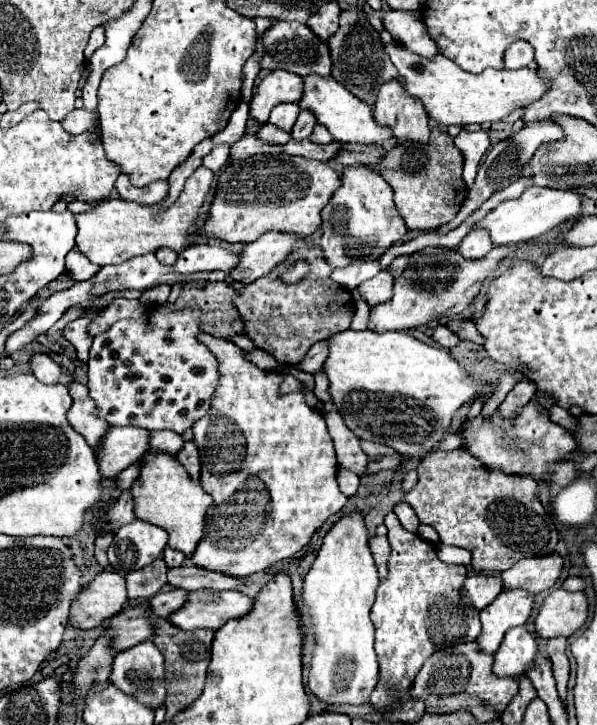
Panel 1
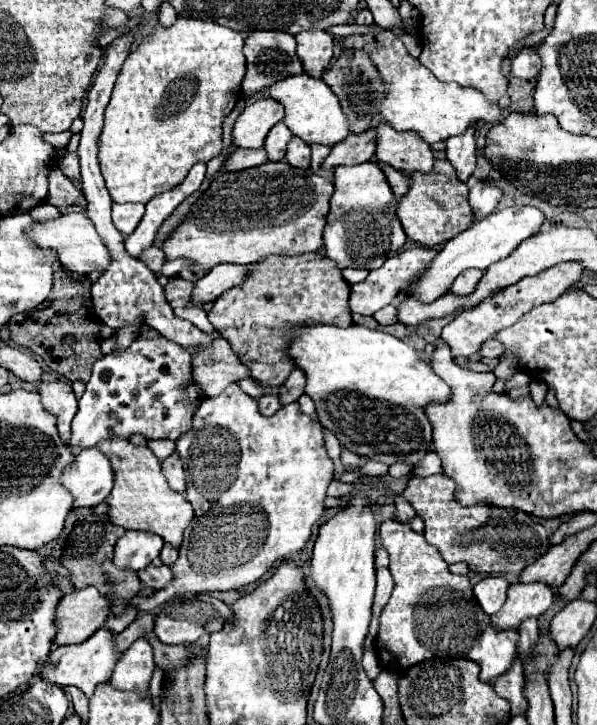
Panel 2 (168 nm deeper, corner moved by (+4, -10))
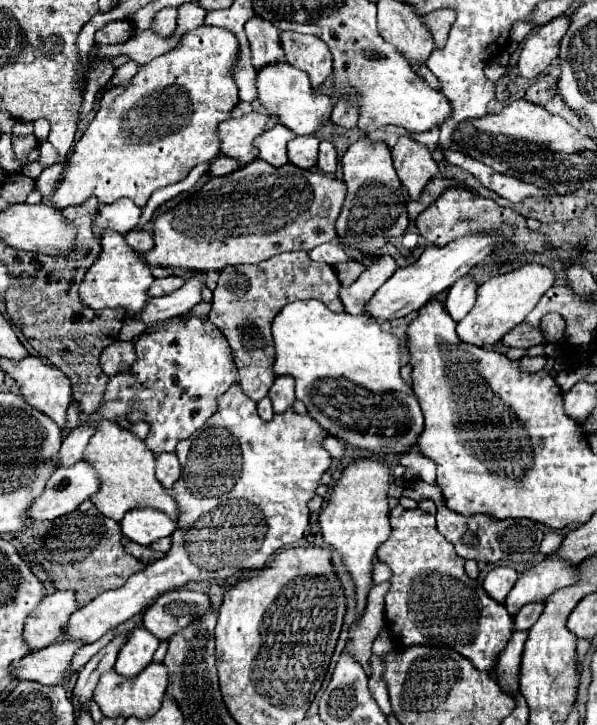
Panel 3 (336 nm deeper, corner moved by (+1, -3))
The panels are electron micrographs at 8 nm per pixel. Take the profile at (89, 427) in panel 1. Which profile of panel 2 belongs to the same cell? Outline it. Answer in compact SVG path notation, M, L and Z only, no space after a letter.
M40 382L38 394L42 398L42 406L46 412L56 416L56 426L60 432L60 438L68 444L70 440L70 422L78 410L78 400L72 392L72 386L68 382Z

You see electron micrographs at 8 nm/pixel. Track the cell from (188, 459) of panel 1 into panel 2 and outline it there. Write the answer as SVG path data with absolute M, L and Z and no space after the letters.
M170 454L164 462L162 462L162 472L170 484L172 490L176 492L184 492L186 490L186 480L184 480L184 468L182 462L178 458L178 454Z

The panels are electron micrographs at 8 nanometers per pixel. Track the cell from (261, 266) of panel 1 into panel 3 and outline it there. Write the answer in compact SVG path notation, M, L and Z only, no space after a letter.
M191 277L175 293L169 293L169 295L151 299L151 303L145 305L143 313L137 319L141 319L147 325L151 325L155 321L163 321L163 319L169 319L169 317L183 315L183 313L187 313L191 307L195 307L201 301L203 287L205 287L205 281L203 279Z

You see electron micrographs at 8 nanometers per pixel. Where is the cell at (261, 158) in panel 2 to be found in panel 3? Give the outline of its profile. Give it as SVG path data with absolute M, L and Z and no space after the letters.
M219 155L213 163L211 163L211 175L215 175L215 177L221 177L221 175L229 175L231 171L235 171L235 169L239 169L241 165L239 163L235 163L233 161L233 157L223 157L223 155Z

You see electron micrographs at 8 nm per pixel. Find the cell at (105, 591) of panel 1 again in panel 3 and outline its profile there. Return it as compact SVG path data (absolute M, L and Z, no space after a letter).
M55 591L47 595L41 605L27 617L23 637L27 645L35 649L43 649L51 643L63 641L67 637L65 627L73 611L79 609L77 595L71 591Z

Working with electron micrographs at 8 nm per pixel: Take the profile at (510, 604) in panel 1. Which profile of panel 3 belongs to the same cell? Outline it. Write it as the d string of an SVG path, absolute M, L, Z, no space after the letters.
M545 559L527 571L523 571L505 599L505 607L511 615L533 601L545 601L557 589L573 585L577 581L577 571L573 565L561 559Z

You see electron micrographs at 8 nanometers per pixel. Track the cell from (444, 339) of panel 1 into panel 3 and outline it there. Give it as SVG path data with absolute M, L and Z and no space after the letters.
M525 263L515 271L509 271L505 275L497 275L487 279L477 289L477 301L475 307L457 323L457 335L463 343L471 343L477 347L489 347L499 343L499 339L519 325L525 315L539 303L543 293L555 285L555 271L549 265L541 263Z

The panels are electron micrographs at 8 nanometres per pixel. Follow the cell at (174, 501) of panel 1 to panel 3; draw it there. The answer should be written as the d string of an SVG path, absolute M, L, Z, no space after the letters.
M99 421L95 425L95 435L91 437L83 453L83 459L91 461L95 471L99 473L101 489L91 497L91 501L105 517L121 521L131 509L153 507L169 515L173 521L179 519L179 507L175 505L173 493L169 489L163 489L163 485L159 485L159 479L155 477L155 455L135 433L129 433L127 429L121 429L111 421Z

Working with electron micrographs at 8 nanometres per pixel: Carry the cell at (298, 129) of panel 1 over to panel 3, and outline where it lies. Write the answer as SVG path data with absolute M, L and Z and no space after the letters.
M315 135L295 137L289 141L289 161L301 169L311 169L317 163L317 147L319 139Z

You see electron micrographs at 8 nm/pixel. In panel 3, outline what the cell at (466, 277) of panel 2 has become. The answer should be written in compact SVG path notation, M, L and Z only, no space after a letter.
M463 275L449 289L445 307L447 307L447 313L453 317L453 321L463 319L469 313L469 309L475 305L477 287L479 287L479 283L475 281L473 275Z

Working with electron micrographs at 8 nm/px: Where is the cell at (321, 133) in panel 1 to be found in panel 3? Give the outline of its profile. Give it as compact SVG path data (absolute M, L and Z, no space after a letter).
M321 141L321 145L319 145L317 167L325 173L335 173L335 169L337 169L337 153L329 141Z

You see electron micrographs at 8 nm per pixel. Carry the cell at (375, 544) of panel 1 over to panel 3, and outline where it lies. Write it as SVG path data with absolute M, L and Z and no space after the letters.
M383 581L379 585L373 585L369 599L367 599L367 609L363 617L359 617L351 631L349 631L349 643L347 651L355 655L355 659L363 665L365 673L369 675L369 657L371 657L371 645L375 637L383 631L385 627L385 595L391 589L391 581Z

